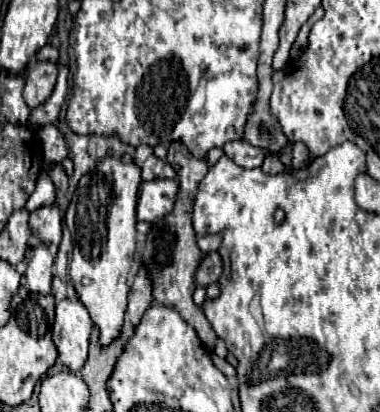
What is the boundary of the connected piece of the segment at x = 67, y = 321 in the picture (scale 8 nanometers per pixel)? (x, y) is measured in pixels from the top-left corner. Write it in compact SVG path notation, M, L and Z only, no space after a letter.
M63 299L55 307L53 343L59 351L59 361L71 371L79 371L87 361L91 317L79 299Z

